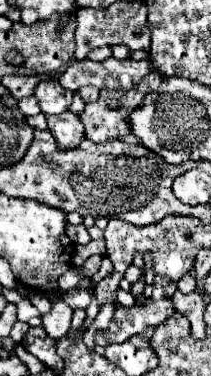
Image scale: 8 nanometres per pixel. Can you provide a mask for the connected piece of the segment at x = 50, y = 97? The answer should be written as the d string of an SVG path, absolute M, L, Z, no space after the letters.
M42 81L36 87L36 93L34 95L40 101L42 113L46 113L46 115L56 115L56 113L68 111L70 105L72 105L72 93L66 91L56 81Z

